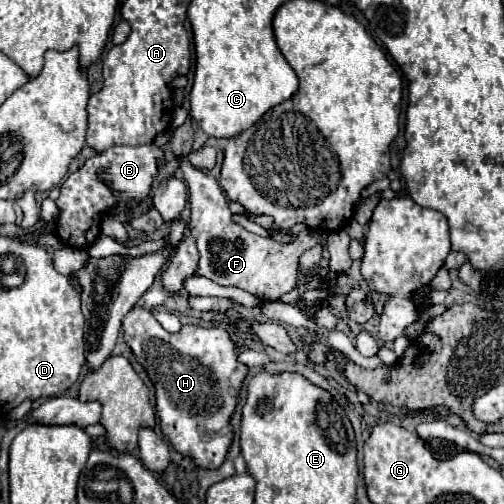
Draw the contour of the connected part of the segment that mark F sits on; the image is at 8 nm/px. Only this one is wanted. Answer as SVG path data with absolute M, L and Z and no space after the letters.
M181 154L177 158L179 168L189 186L189 204L191 204L189 234L195 238L199 250L199 264L195 276L209 278L219 286L241 288L257 296L259 300L275 300L285 292L289 292L297 284L299 256L305 250L313 248L317 242L325 242L327 236L315 230L303 230L299 232L299 238L293 244L279 244L273 238L265 238L245 230L233 220L233 212L229 210L227 198L217 180L195 168L187 160L187 154Z

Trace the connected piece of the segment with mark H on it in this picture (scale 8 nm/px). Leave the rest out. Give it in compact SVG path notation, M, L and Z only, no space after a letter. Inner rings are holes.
M135 306L127 312L123 318L123 338L127 346L133 350L141 366L145 366L149 378L155 384L155 398L157 398L157 412L159 412L159 426L161 432L169 438L173 448L189 456L197 466L203 468L219 468L225 460L225 454L229 450L233 430L229 426L229 418L235 410L237 392L241 386L243 376L247 374L247 366L237 362L237 354L243 350L243 346L235 344L227 330L223 328L199 328L199 326L183 326L181 332L171 334L161 328L161 324L155 320L153 312Z

